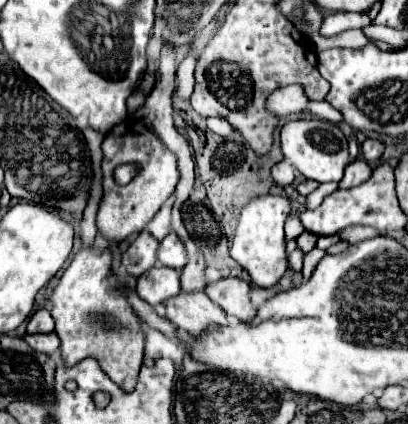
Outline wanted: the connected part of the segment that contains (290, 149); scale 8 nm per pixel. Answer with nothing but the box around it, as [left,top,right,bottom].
[280,118,350,182]

